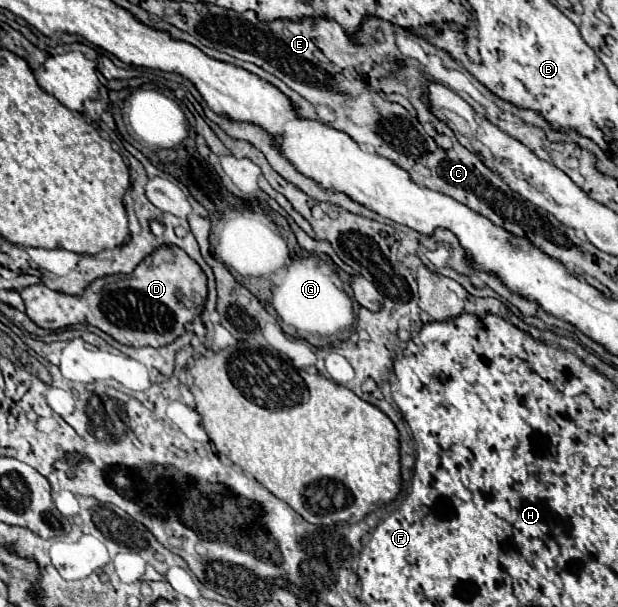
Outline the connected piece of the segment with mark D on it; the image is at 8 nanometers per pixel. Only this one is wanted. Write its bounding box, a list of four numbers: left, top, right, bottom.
[21,245,207,347]

